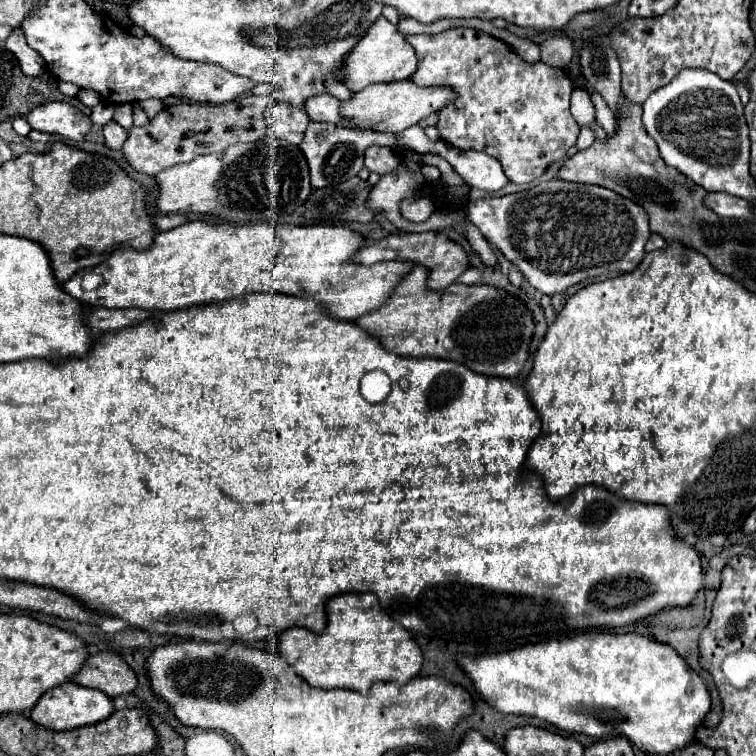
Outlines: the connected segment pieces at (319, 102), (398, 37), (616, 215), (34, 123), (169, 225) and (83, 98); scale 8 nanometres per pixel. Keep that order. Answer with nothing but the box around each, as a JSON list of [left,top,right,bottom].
[[306,93,356,129],[342,17,418,91],[464,179,650,295],[26,101,92,141],[154,215,188,231],[78,89,100,107]]

